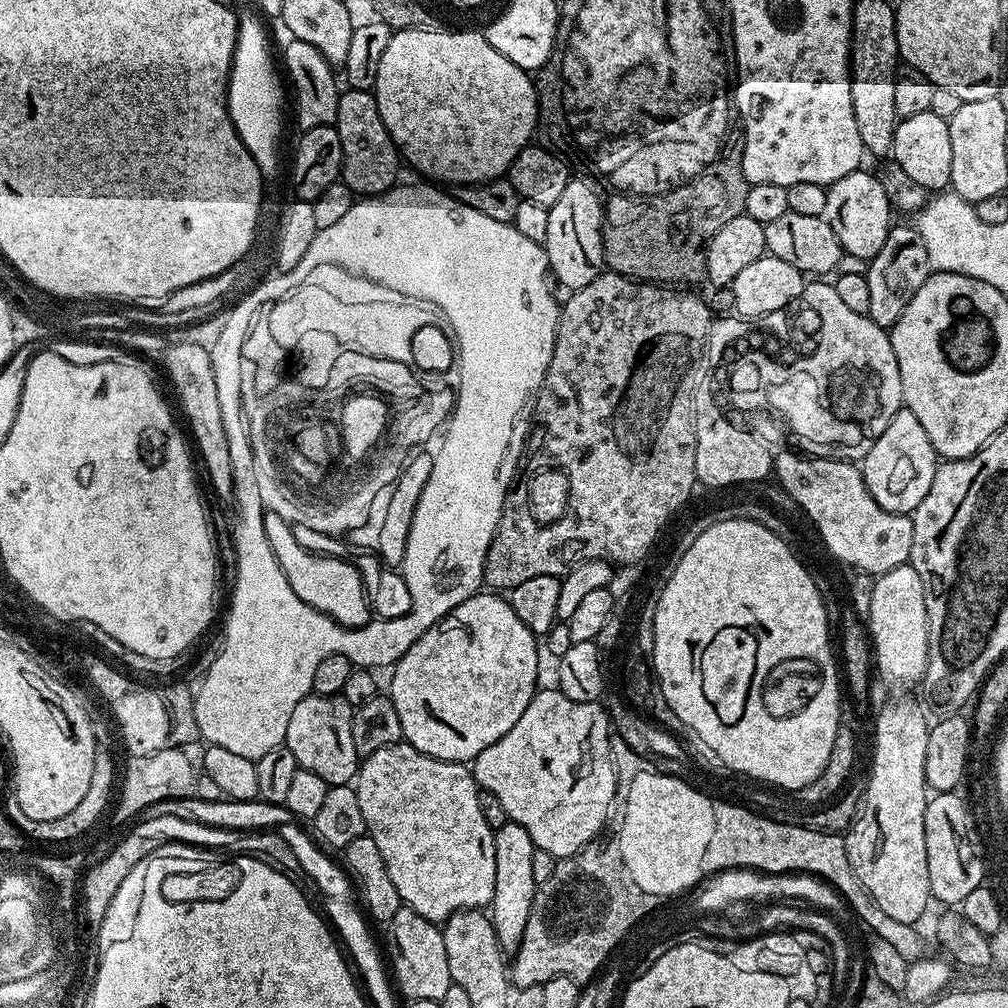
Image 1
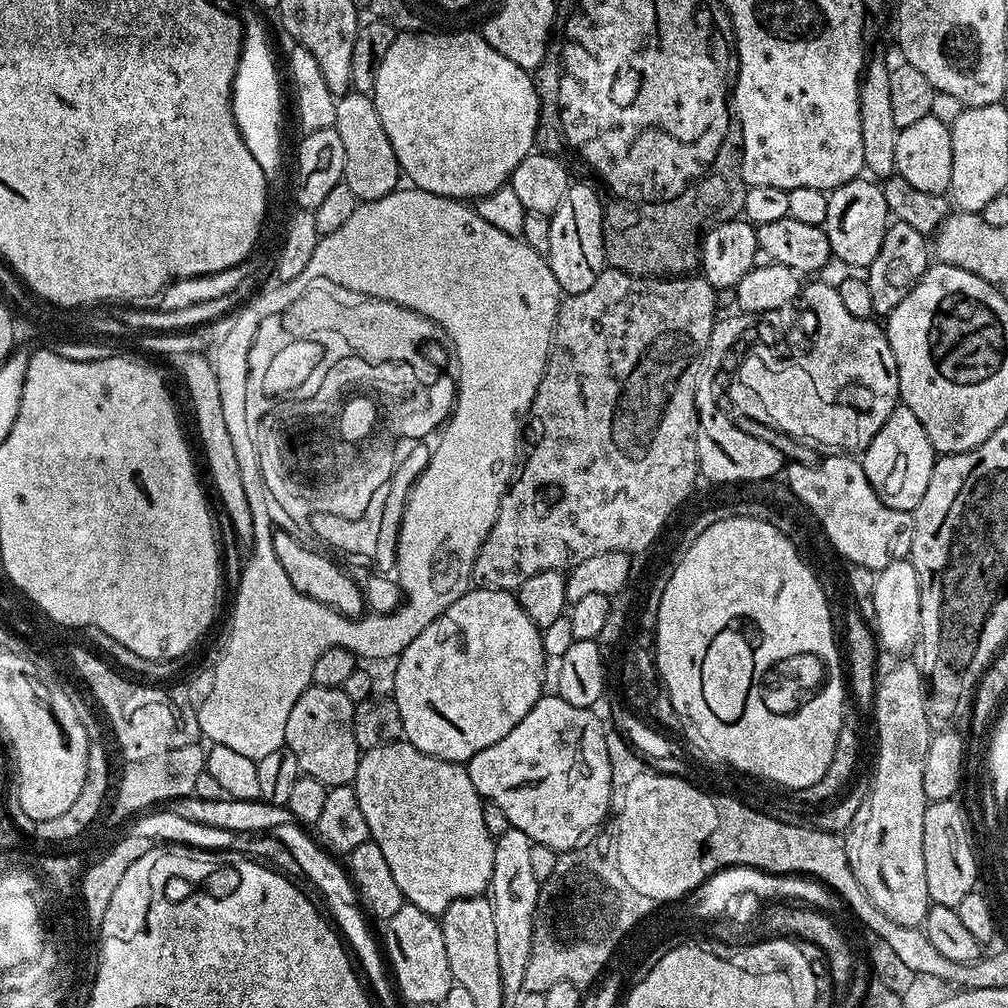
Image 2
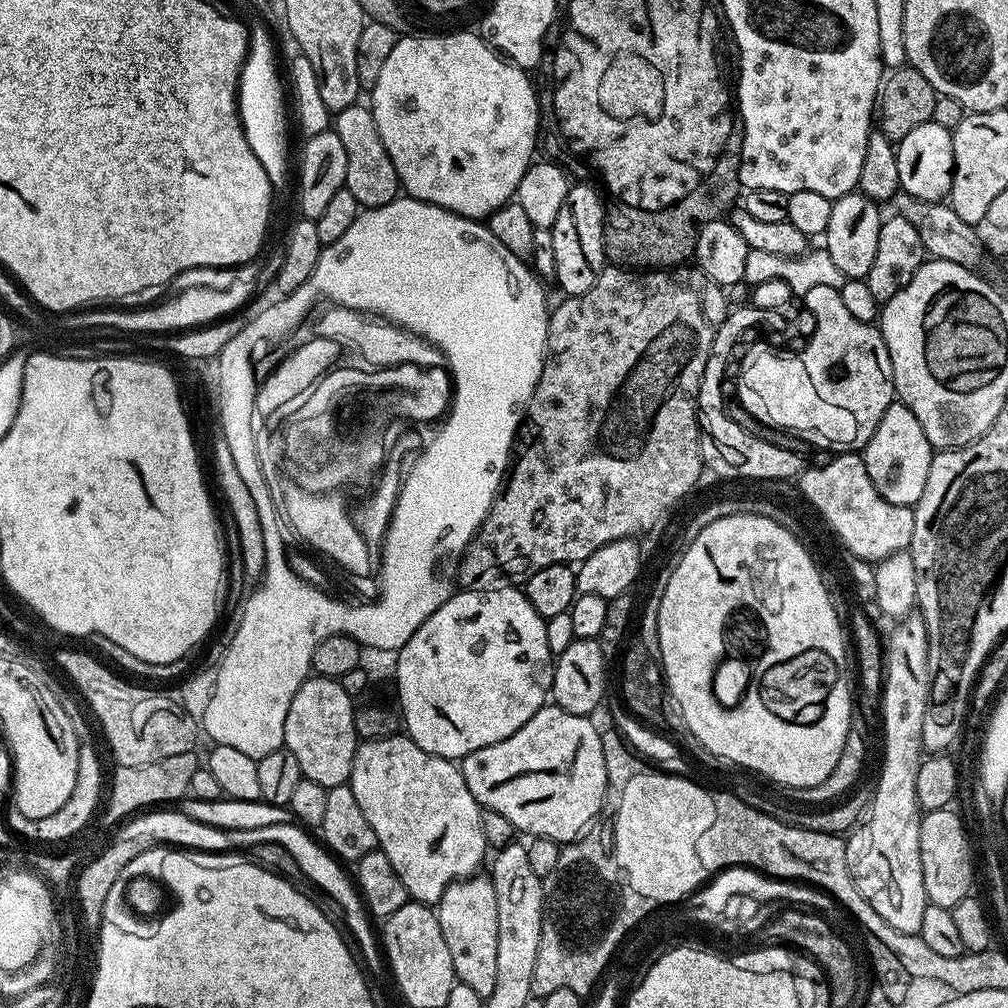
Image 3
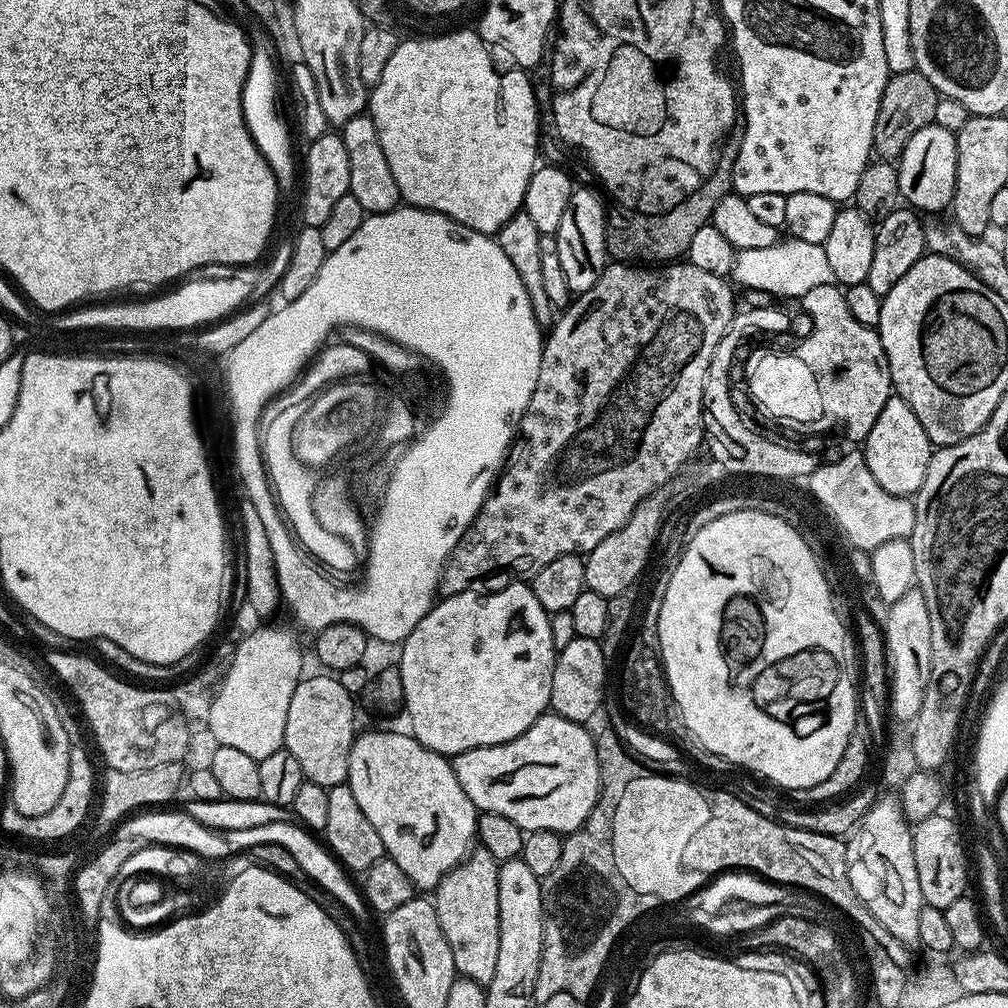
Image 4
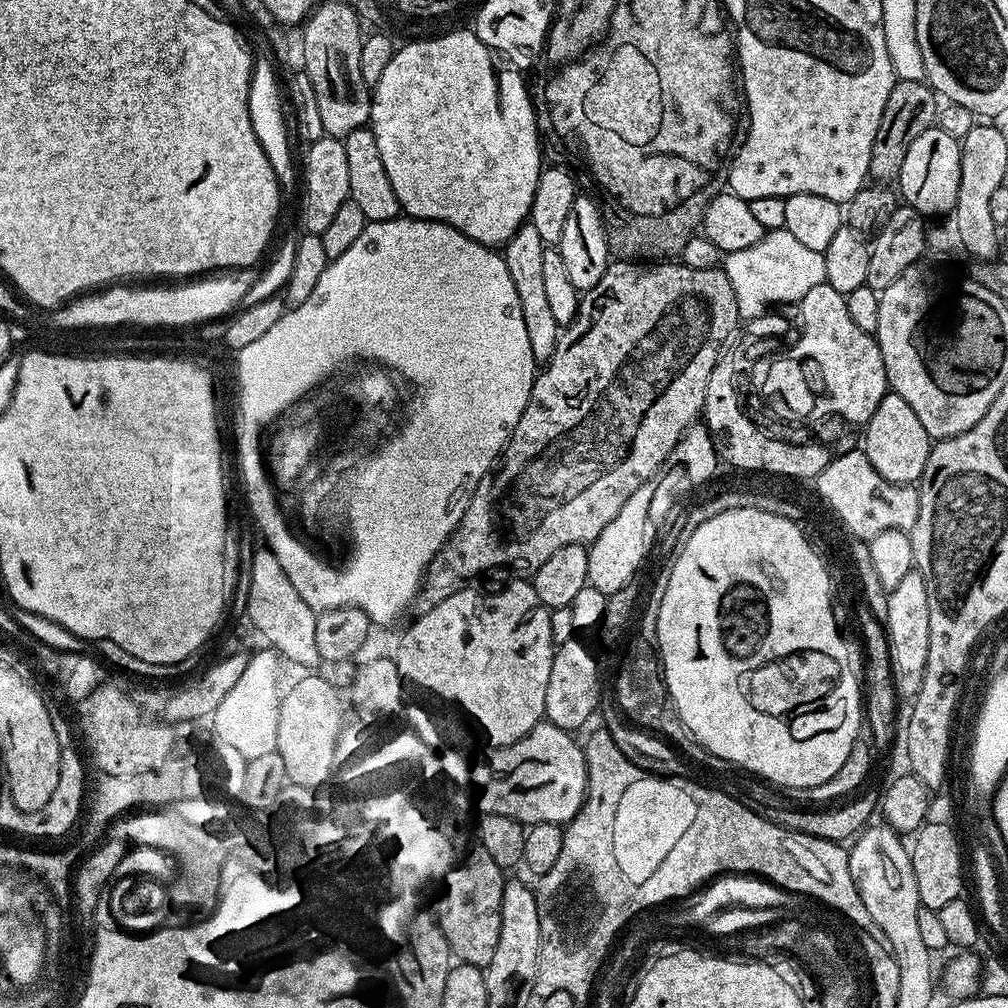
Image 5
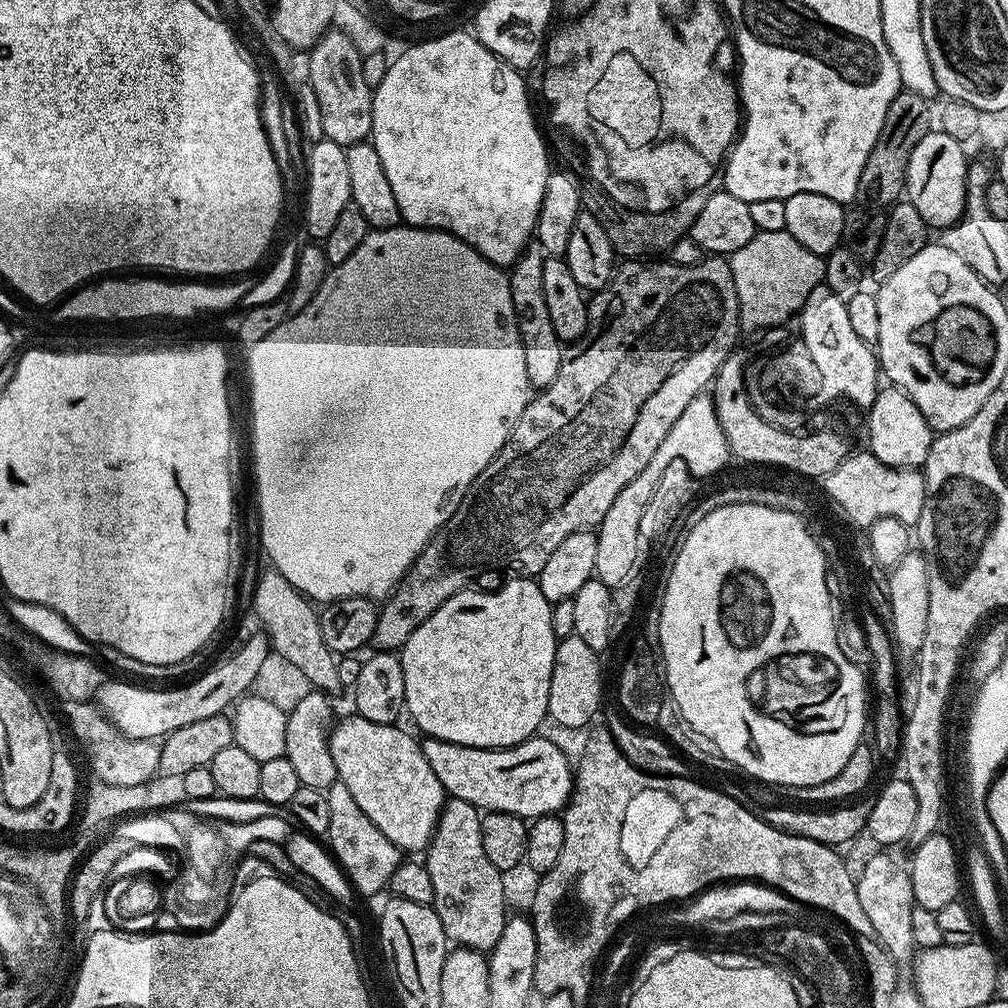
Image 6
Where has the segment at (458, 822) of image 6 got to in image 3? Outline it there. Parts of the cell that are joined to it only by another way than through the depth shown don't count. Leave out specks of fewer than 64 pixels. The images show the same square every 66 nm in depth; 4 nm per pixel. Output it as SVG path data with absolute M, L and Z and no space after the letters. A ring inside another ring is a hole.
M477 874L466 880L455 880L435 904L434 911L438 926L442 926L442 938L446 938L446 947L450 949L457 981L470 986L470 990L474 990L474 994L479 996L486 998L494 994L494 985L498 982L498 894L494 894L492 879L487 875Z

